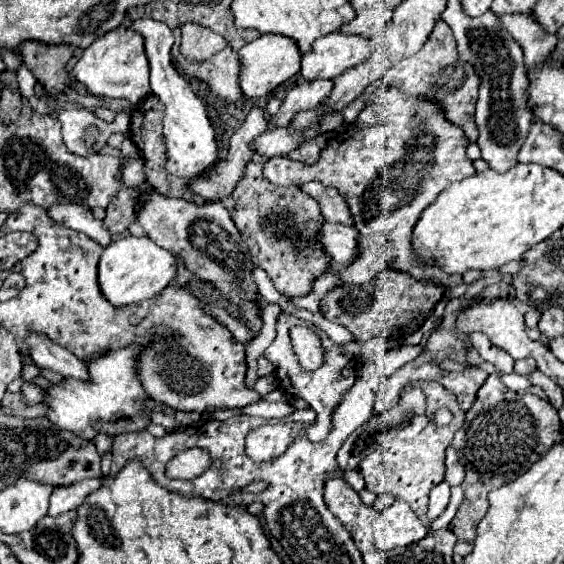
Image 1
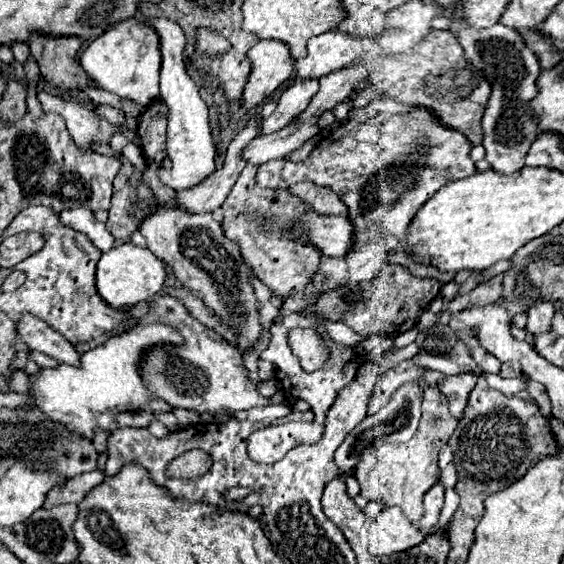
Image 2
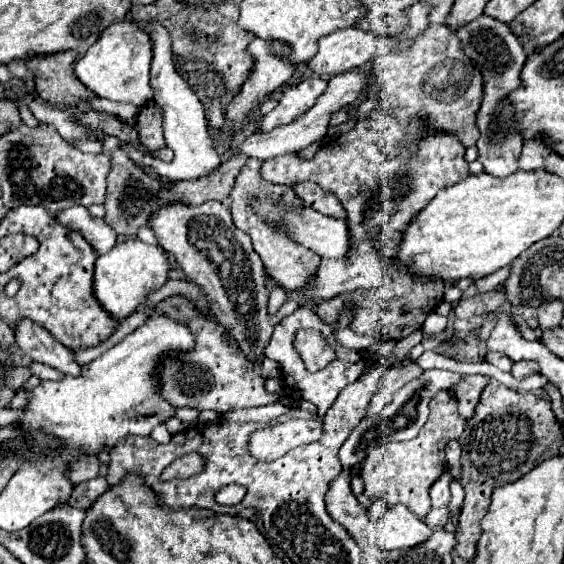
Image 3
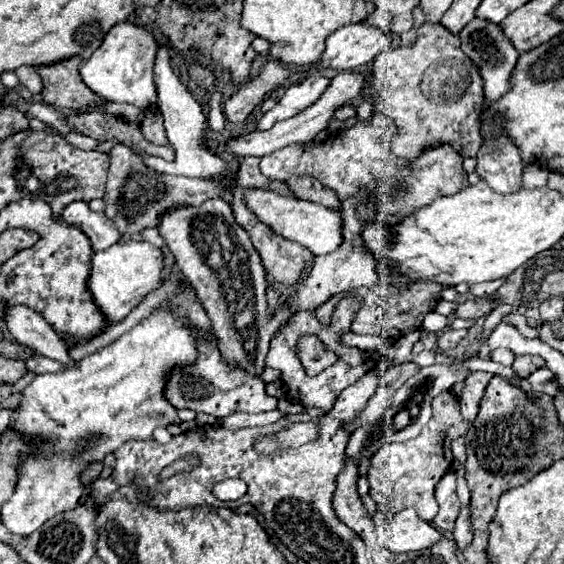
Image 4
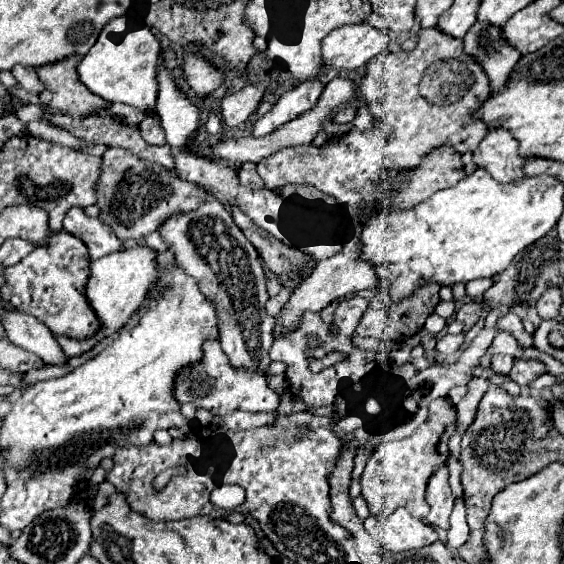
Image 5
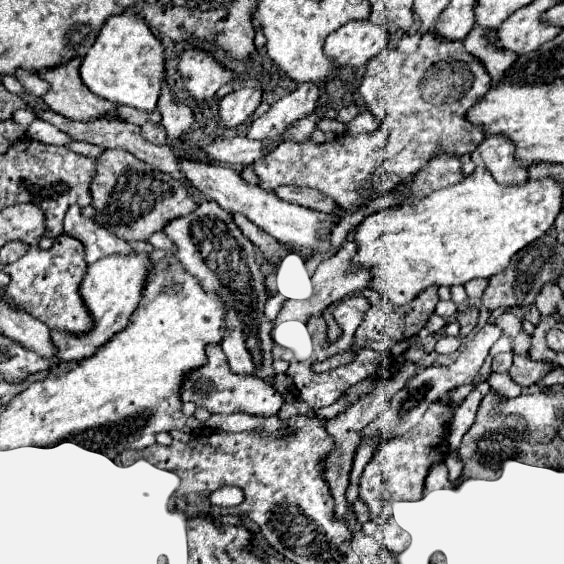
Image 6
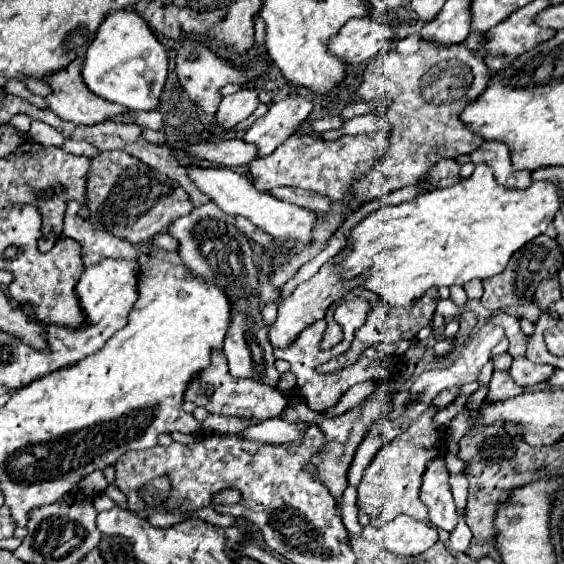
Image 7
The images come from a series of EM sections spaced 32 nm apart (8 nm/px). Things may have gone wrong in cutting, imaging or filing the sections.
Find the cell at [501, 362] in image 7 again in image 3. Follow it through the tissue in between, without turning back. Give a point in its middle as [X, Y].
[501, 361]

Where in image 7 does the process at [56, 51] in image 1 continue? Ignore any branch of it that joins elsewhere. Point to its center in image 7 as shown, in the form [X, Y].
[70, 99]

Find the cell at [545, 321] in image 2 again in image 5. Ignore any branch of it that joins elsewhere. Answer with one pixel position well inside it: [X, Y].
[549, 307]

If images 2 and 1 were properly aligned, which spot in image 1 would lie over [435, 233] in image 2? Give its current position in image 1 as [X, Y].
[435, 239]

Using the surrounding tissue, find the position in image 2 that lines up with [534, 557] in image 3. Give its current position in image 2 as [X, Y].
[529, 563]

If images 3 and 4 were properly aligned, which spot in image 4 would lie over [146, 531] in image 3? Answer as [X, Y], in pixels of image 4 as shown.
[150, 526]

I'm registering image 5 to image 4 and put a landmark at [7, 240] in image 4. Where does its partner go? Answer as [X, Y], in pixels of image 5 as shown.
[7, 248]

